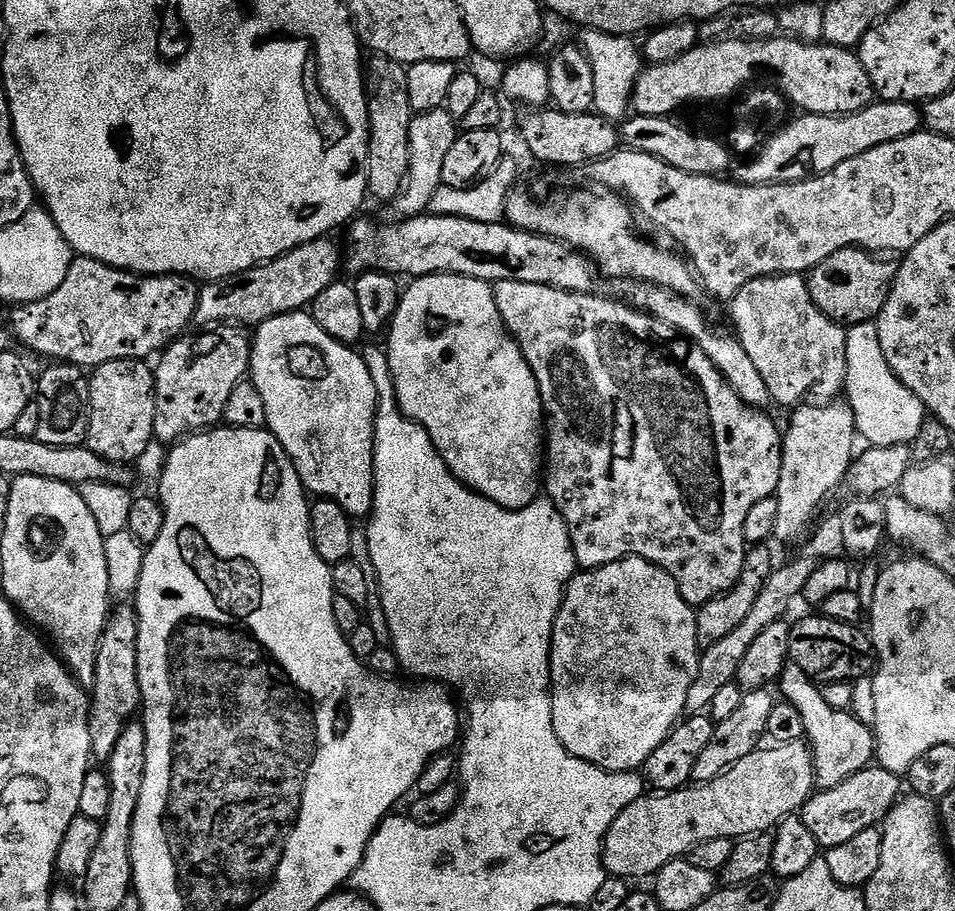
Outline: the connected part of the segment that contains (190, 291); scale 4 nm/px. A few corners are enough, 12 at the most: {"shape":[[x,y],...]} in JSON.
{"shape":[[76,256],[11,309],[30,351],[91,370],[189,331],[201,285]]}

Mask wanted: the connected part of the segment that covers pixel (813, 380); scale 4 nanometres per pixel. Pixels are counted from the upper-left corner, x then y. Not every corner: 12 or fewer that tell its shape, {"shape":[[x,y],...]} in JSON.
{"shape":[[803,275],[746,282],[734,335],[777,405],[843,393],[847,331]]}

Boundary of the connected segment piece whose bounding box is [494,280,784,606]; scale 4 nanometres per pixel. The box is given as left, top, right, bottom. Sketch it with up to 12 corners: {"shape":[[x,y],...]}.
{"shape":[[495,281],[581,569],[729,592],[784,437],[686,336]]}

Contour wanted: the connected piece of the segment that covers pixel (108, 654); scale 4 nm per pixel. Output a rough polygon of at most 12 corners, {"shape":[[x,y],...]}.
{"shape":[[135,607],[108,617],[90,689],[90,746],[106,762],[141,711]]}

